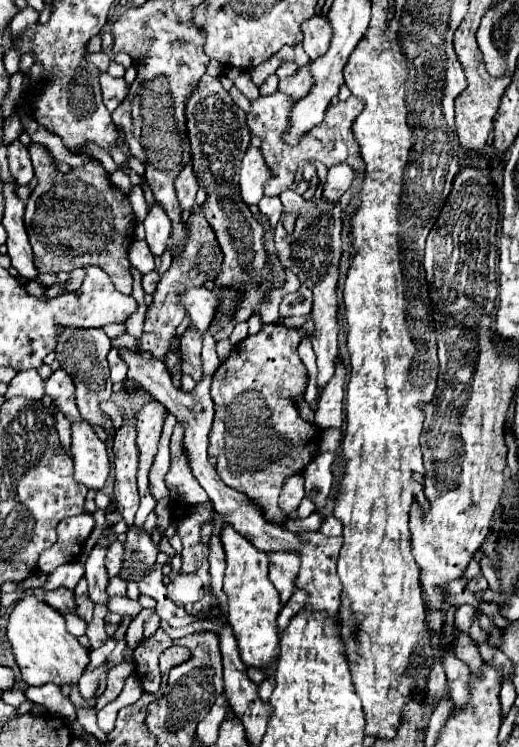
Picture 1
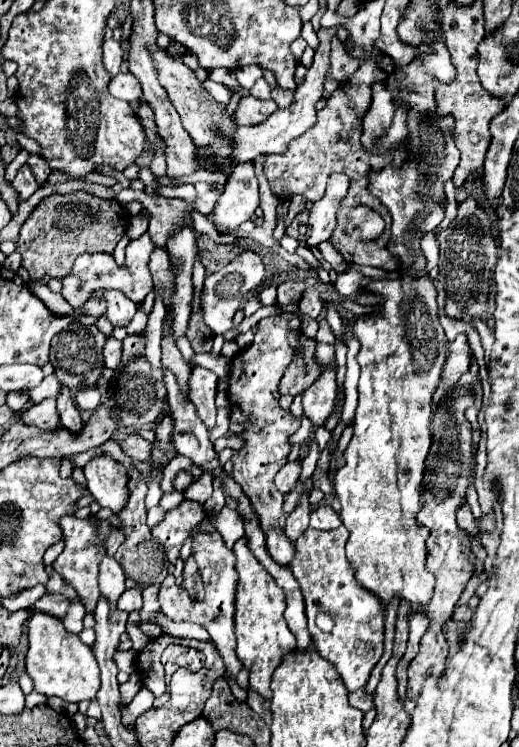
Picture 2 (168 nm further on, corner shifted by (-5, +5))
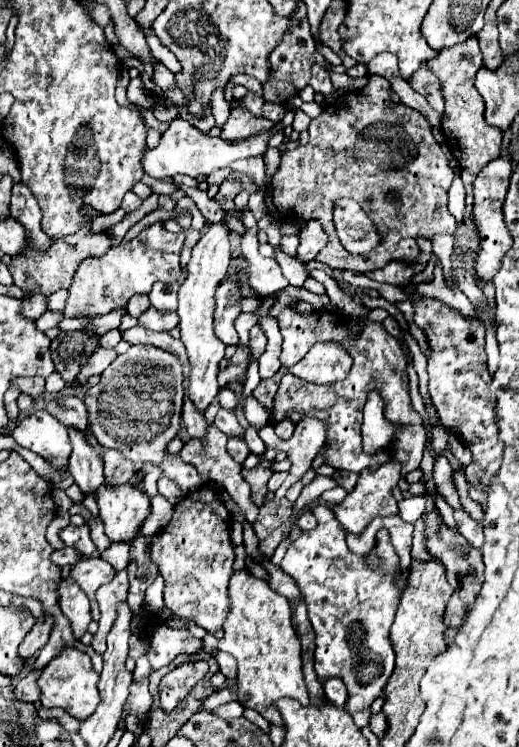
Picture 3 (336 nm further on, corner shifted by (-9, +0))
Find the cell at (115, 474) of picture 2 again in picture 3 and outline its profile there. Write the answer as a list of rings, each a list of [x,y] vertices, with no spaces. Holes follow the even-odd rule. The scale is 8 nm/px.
[[[103,484],[97,490],[97,504],[111,542],[133,542],[151,514],[149,496],[131,484],[121,488],[105,488]]]

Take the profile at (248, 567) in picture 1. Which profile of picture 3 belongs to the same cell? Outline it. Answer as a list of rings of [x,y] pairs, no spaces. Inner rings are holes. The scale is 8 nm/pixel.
[[[249,570],[235,572],[229,582],[229,614],[225,620],[225,638],[219,650],[237,660],[237,700],[245,708],[257,710],[269,724],[283,726],[275,700],[287,696],[309,706],[305,678],[301,672],[301,642],[291,626],[289,602],[269,588],[265,580],[255,578]]]

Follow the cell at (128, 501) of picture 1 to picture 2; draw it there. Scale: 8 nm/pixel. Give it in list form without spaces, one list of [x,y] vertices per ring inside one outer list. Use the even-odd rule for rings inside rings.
[[[129,467],[127,475],[129,475],[129,483],[127,483],[129,499],[127,499],[127,505],[121,509],[119,517],[125,525],[125,535],[127,535],[123,547],[133,549],[141,541],[151,539],[151,529],[147,527],[147,509],[145,509],[147,483],[141,477],[137,467]]]

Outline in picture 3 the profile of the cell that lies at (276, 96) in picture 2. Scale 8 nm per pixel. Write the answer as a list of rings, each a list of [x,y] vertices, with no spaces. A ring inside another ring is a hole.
[[[263,104],[263,118],[269,118],[271,122],[281,122],[285,116],[285,106],[281,104]]]

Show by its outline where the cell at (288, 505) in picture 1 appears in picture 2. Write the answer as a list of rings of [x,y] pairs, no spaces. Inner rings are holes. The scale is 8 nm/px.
[[[293,461],[293,463],[287,463],[285,467],[281,467],[281,471],[275,475],[275,485],[283,495],[287,495],[289,491],[295,489],[299,475],[301,475],[301,467],[303,467],[301,461]]]

